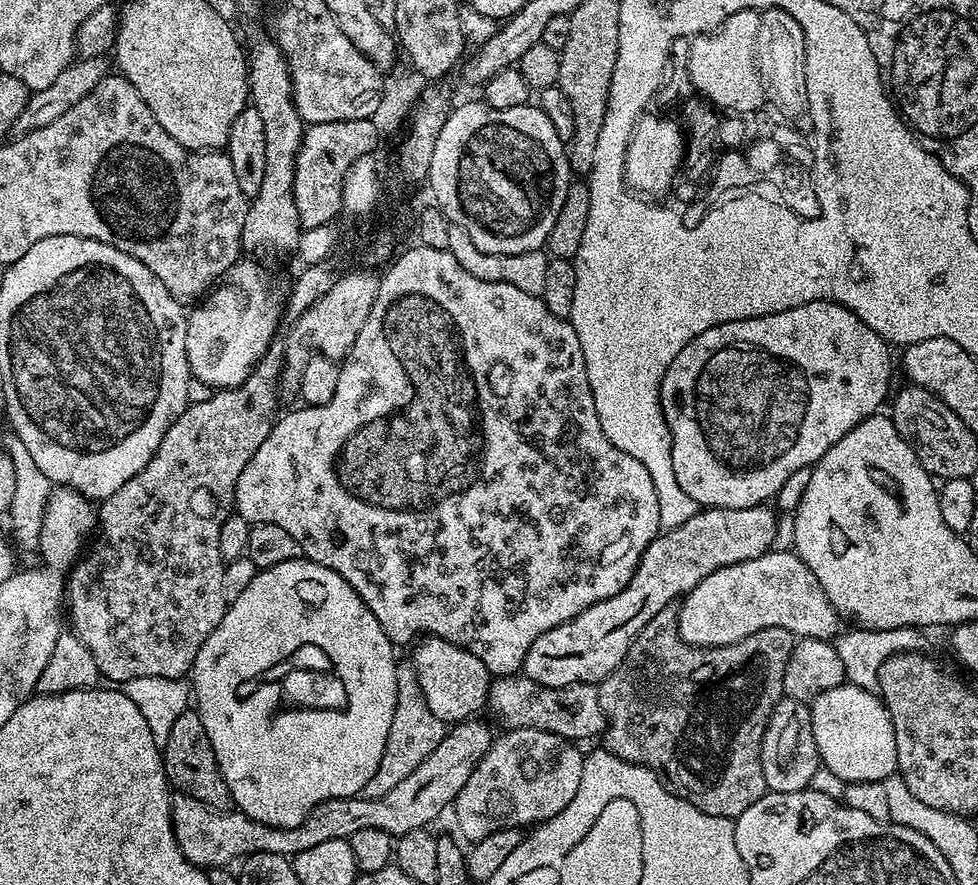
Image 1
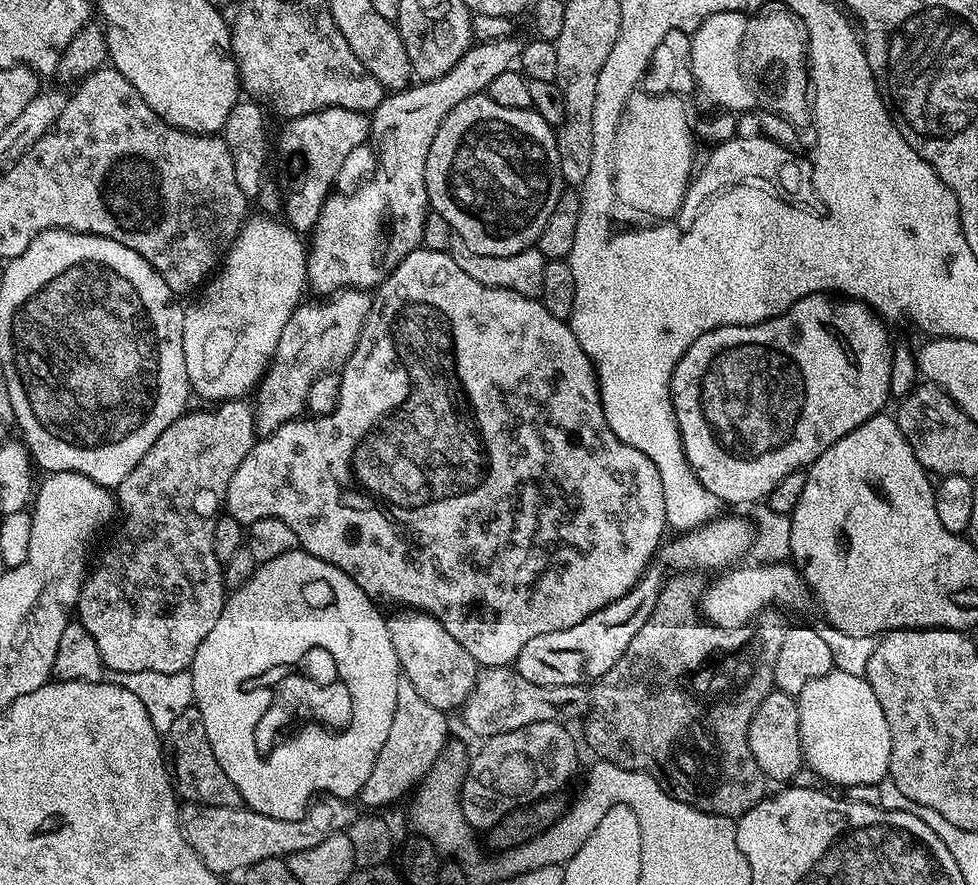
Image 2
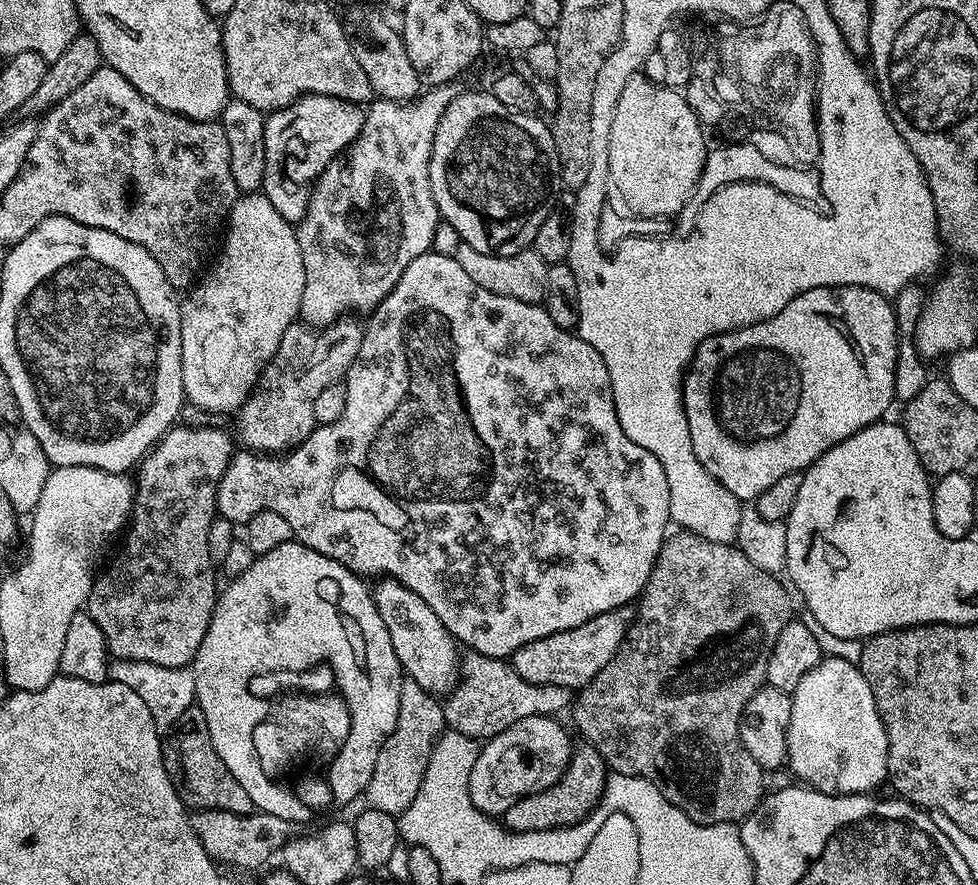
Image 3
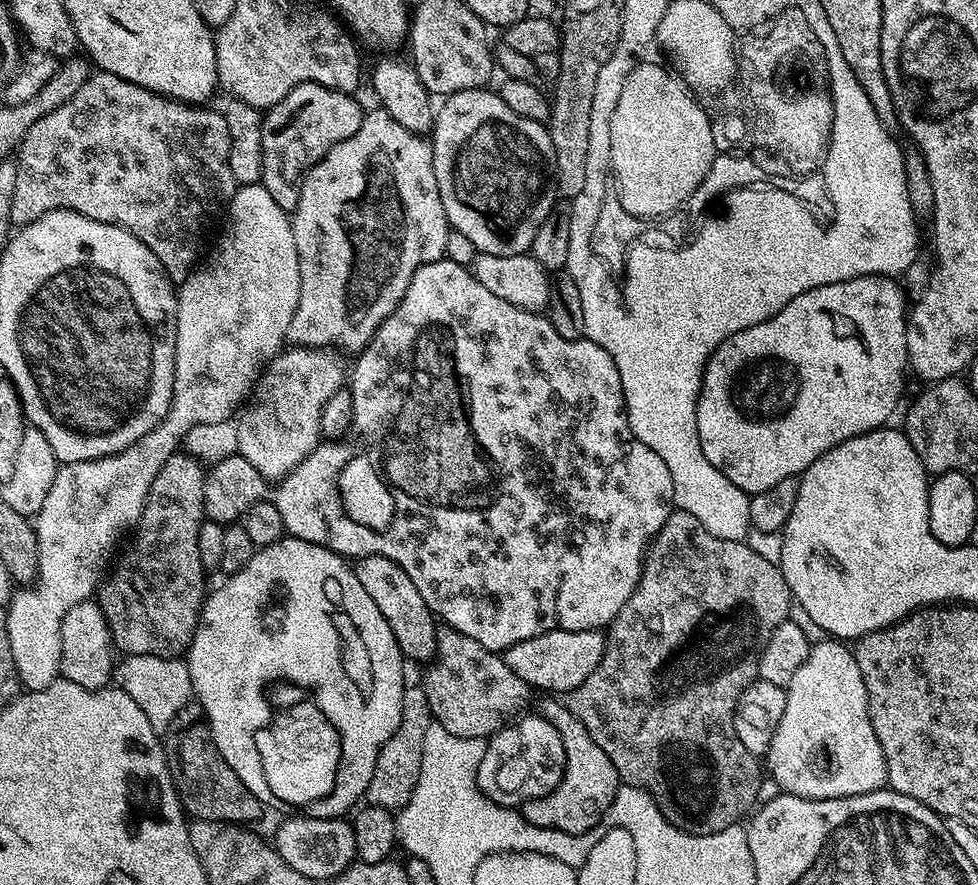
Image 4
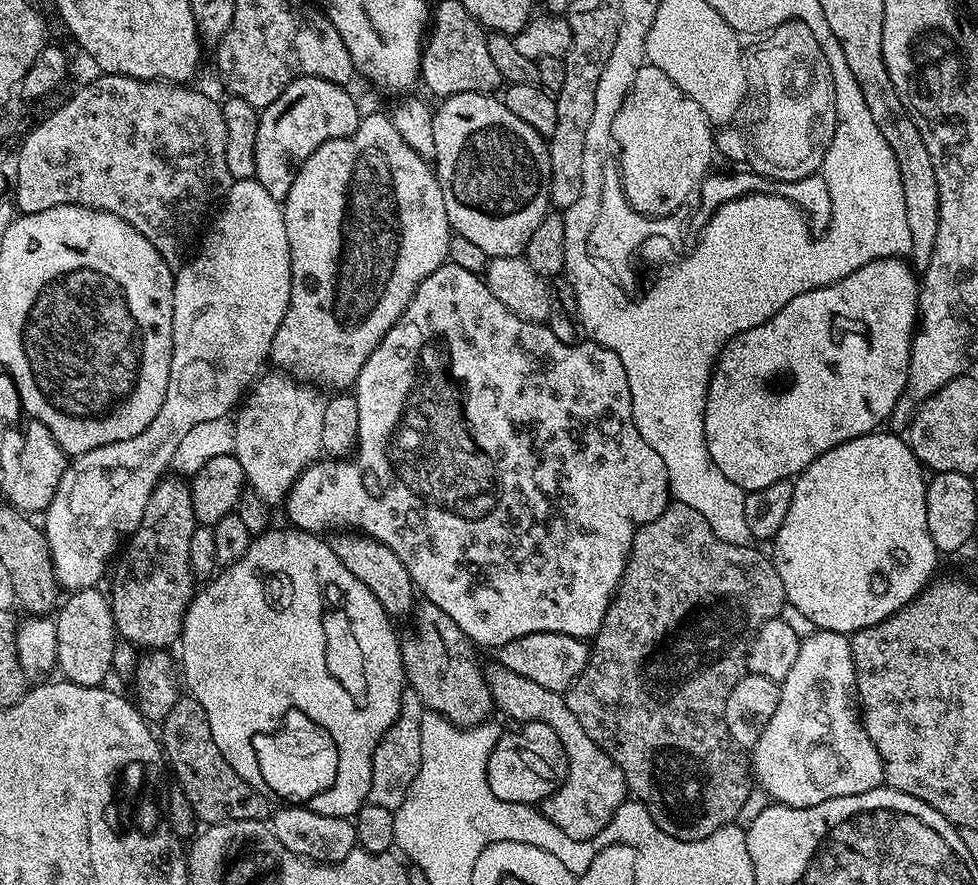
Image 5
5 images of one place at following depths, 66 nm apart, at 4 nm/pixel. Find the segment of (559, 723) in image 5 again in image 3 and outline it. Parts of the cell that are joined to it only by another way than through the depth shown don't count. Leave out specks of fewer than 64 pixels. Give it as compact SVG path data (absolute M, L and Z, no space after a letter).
M580 742L573 747L572 757L568 760L568 769L554 786L541 792L524 796L504 811L502 824L511 832L545 832L555 828L569 828L582 822L593 812L604 798L604 784L610 775L610 769L600 757L596 745Z

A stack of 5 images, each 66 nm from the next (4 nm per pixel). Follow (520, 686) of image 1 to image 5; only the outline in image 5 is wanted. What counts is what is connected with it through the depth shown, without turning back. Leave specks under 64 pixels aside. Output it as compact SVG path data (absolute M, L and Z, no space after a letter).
M424 602L415 609L416 629L400 640L400 657L407 687L415 690L425 709L437 712L459 728L483 724L494 712L492 695L484 677L482 664L476 661L477 649L450 614Z

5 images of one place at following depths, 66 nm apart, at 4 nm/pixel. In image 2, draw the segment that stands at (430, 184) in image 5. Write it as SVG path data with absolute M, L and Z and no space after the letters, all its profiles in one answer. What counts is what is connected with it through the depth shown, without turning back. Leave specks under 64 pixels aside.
M515 35L498 38L494 42L485 40L473 43L471 48L458 58L458 62L442 78L434 78L423 82L413 83L403 91L393 91L385 95L384 101L371 113L372 130L371 143L376 143L376 169L372 177L357 190L353 196L336 196L330 194L322 206L322 214L318 214L318 222L310 233L308 250L308 283L320 298L327 298L343 288L359 288L375 290L380 283L392 273L415 248L424 242L424 227L430 211L428 191L426 190L426 158L430 154L430 146L434 142L434 134L438 134L438 126L462 102L471 96L487 93L494 78L503 71L510 71L520 59L521 41L516 41Z

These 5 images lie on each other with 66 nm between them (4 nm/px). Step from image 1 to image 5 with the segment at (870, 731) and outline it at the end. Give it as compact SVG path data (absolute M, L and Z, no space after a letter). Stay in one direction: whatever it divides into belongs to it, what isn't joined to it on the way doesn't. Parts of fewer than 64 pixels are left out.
M821 632L801 639L798 658L790 674L779 681L780 701L774 718L766 722L762 738L750 749L750 767L755 783L775 803L805 808L839 796L866 794L884 784L884 767L874 742L864 729L856 694L856 671L852 657L852 642L842 632Z

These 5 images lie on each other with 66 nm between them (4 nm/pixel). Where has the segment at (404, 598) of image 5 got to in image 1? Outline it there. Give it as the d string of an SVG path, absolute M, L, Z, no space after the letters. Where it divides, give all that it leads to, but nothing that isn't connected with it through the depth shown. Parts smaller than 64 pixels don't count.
M425 635L412 650L410 663L417 672L418 685L422 688L431 713L445 726L473 719L479 713L476 711L487 705L488 691L494 677L486 670L486 666L482 666L479 658L474 658L474 654L470 654L470 650L430 635Z

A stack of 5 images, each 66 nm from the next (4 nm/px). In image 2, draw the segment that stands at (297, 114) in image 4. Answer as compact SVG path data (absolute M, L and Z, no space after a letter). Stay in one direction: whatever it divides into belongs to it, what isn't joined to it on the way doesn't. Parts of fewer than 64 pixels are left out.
M322 108L317 112L293 116L280 132L280 141L275 141L274 152L280 155L280 176L284 184L279 185L282 197L282 216L289 228L301 234L311 233L318 222L318 214L322 214L322 206L333 191L332 183L340 176L344 163L352 156L355 148L360 148L370 140L372 121L363 112L342 110L341 108Z

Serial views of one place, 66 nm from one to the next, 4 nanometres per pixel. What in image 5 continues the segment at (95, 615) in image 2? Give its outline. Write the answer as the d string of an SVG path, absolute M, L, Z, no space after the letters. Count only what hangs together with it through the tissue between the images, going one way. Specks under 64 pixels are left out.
M172 479L176 480L161 480L150 494L150 502L146 502L142 522L138 522L135 532L123 545L111 573L113 576L110 603L119 639L135 644L140 650L168 650L171 649L171 644L173 647L179 641L184 615L198 588L198 581L190 570L190 538L198 526L194 518L190 487L183 479Z

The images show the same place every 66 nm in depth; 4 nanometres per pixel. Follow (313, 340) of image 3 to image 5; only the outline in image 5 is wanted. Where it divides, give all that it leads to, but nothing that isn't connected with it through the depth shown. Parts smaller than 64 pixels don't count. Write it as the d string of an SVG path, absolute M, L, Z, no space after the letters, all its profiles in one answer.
M279 370L270 372L257 379L250 389L251 395L239 405L235 413L234 454L238 462L242 462L247 487L256 492L264 504L275 506L275 504L283 505L287 501L288 491L292 489L294 482L308 469L309 464L321 455L322 410L326 400L325 397L320 397L322 392L319 387L301 382L287 372Z

